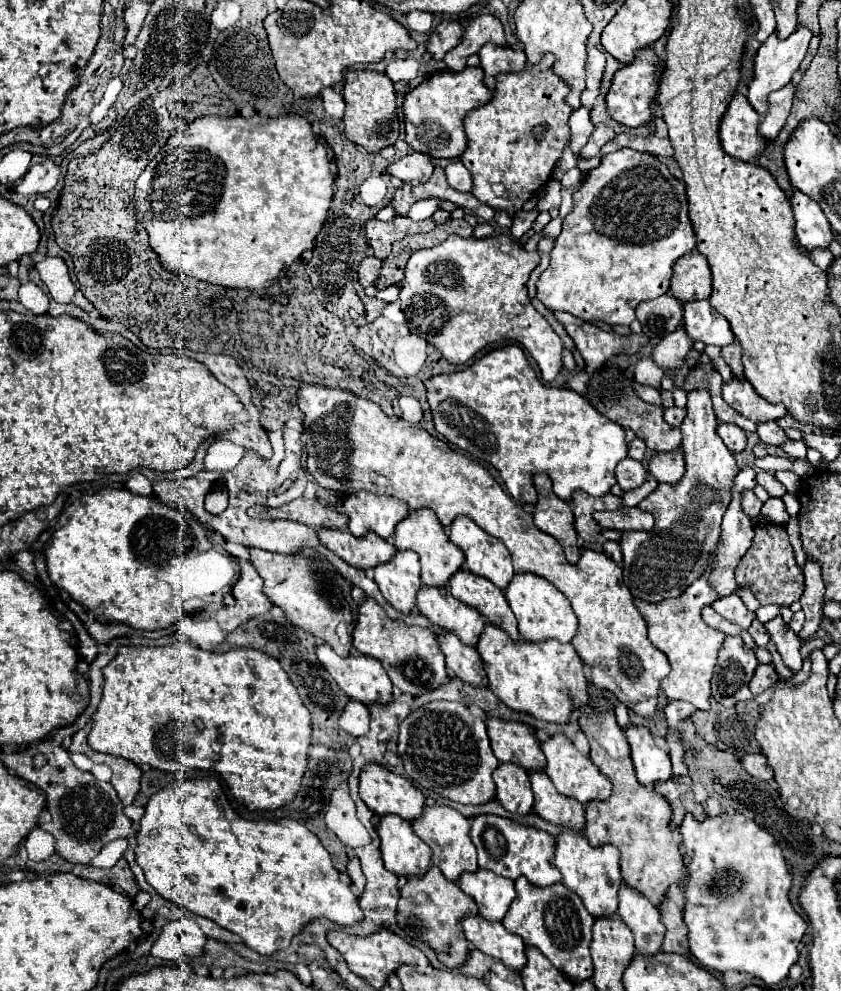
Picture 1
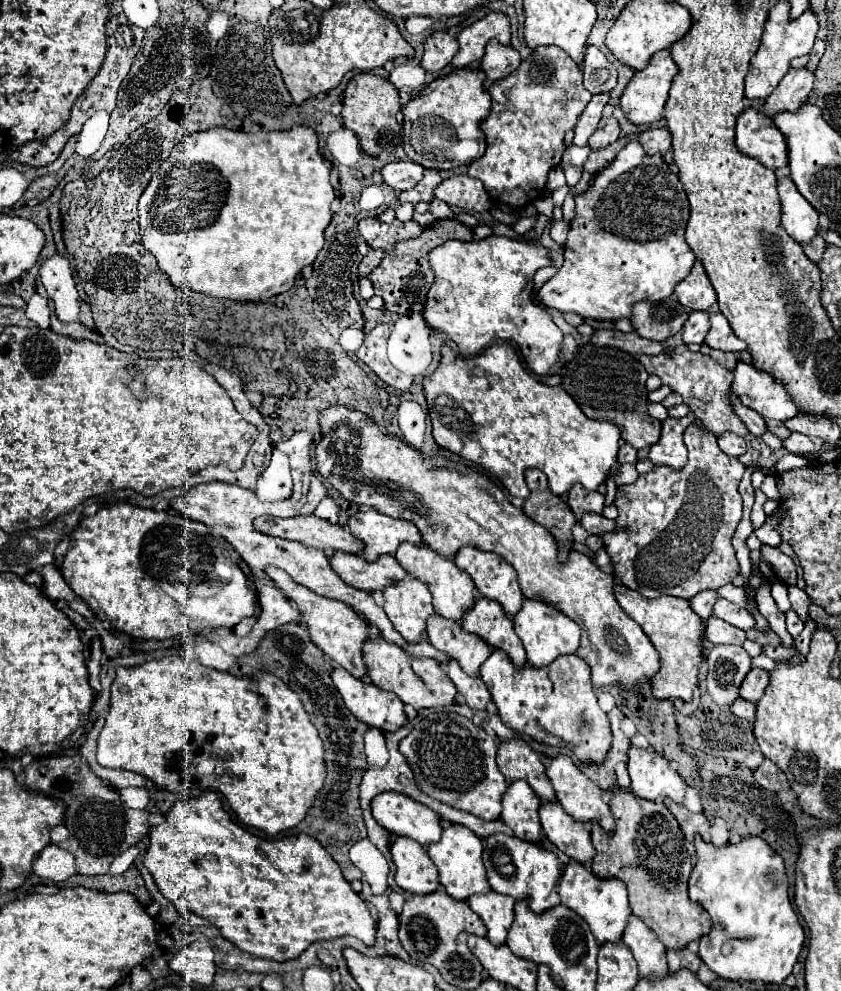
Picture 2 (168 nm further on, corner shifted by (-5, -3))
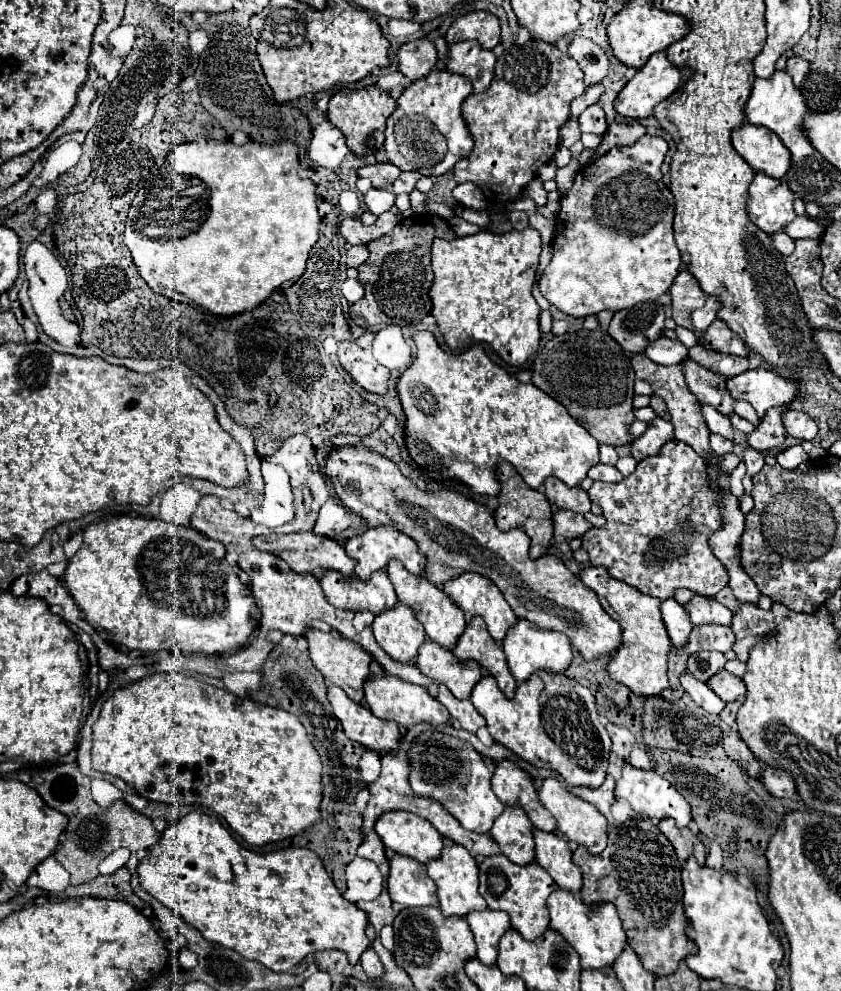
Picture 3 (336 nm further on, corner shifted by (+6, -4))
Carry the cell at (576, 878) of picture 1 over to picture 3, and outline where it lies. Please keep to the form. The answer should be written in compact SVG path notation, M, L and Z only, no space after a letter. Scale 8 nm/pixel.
M558 888L548 898L548 912L552 920L550 928L562 934L562 938L580 954L580 966L584 970L600 970L612 966L616 956L620 956L626 946L626 932L612 904L598 904L590 908L572 892L564 892Z

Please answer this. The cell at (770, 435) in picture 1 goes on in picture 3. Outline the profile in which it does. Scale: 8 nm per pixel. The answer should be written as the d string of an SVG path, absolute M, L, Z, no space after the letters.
M686 358L682 364L684 368L684 380L690 388L690 392L706 404L712 404L716 410L720 410L722 414L730 416L734 410L734 398L730 396L730 392L724 388L726 386L726 376L712 372L708 368L704 368L702 364L694 362L692 358Z

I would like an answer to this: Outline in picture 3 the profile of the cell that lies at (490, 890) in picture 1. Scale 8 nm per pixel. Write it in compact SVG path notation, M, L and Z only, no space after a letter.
M484 910L484 912L470 912L466 916L466 922L474 934L478 954L476 958L484 966L494 966L498 956L498 942L504 936L504 932L510 928L510 918L506 912L496 910Z

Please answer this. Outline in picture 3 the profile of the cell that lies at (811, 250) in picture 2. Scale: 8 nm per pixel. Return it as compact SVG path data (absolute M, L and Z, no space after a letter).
M776 232L776 234L768 234L770 236L770 240L772 240L772 244L774 244L774 248L782 254L782 256L788 256L788 254L792 254L792 248L794 248L794 240L790 238L790 236L786 236L784 232Z

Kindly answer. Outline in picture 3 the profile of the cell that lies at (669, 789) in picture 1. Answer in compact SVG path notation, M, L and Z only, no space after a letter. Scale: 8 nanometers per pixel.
M672 818L662 820L658 824L658 828L670 840L670 844L674 846L674 852L676 852L676 856L680 860L688 860L690 856L694 856L698 860L698 864L704 866L706 848L704 848L704 844L702 844L702 840L698 836L694 836L688 828L678 828Z

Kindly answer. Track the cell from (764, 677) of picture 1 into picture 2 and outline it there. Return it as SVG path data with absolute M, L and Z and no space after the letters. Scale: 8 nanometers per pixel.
M751 669L747 679L743 681L741 685L741 699L747 699L751 703L757 703L761 697L763 697L763 691L767 689L767 683L769 683L769 671L765 669Z

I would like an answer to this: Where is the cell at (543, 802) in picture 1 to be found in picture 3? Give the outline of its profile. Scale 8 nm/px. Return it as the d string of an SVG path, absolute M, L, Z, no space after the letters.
M534 830L536 862L554 878L558 888L578 894L582 888L580 868L572 862L570 844L558 832Z

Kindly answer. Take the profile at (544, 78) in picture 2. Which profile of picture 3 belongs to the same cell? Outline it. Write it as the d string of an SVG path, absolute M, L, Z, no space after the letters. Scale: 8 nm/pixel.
M540 40L526 42L522 46L512 44L502 56L498 56L494 66L494 78L488 90L480 94L470 94L462 102L462 116L474 138L472 152L454 164L454 180L458 184L476 184L488 202L510 202L526 188L526 184L536 178L536 170L550 162L560 146L558 130L570 118L570 102L584 92L584 72L568 54L560 52L554 44Z

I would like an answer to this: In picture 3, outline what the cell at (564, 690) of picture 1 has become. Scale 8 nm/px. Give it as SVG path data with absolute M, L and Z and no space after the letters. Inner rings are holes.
M540 670L530 680L518 684L514 700L500 694L492 676L484 676L474 686L470 700L484 716L494 742L506 746L518 758L530 764L548 764L548 768L558 772L568 786L586 786L592 790L602 786L608 774L606 770L612 742L606 728L600 724L596 700L588 688L570 682L564 674L556 676ZM560 692L562 700L554 700Z

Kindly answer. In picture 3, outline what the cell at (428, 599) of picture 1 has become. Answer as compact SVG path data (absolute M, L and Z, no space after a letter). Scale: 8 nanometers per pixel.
M426 640L418 648L418 670L438 684L444 684L458 700L470 698L476 682L482 678L482 670L476 662L460 662L450 650Z

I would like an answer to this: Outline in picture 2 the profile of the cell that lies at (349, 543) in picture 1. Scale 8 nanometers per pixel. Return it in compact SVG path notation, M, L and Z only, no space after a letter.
M335 551L329 561L345 583L351 583L353 587L365 591L383 589L403 579L405 575L403 567L393 555L379 555L375 563L367 563L367 559L363 559L361 555L347 555L343 551Z

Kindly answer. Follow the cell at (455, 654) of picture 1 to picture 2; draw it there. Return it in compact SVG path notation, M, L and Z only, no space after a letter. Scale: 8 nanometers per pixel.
M449 659L449 665L447 665L447 675L449 679L455 683L457 691L463 695L465 703L473 709L485 709L487 707L487 701L491 699L489 691L487 691L487 685L483 683L483 679L479 677L469 677L461 667L459 663L455 663L455 659Z

